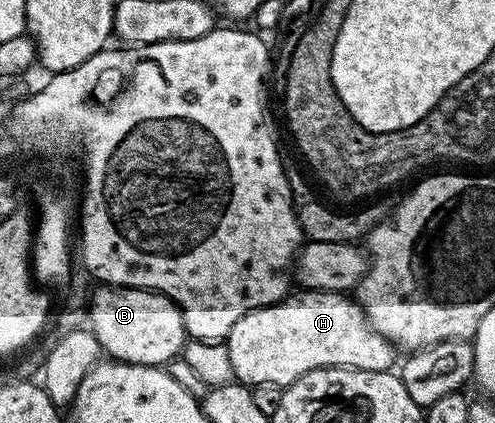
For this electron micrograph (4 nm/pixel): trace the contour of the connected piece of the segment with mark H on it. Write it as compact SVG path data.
M302 289L291 294L280 303L244 313L224 342L228 355L232 357L235 380L249 385L280 385L283 389L291 387L304 373L312 373L325 367L351 367L365 371L389 371L395 366L396 348L380 334L366 319L361 307L349 294L341 291L316 291Z

